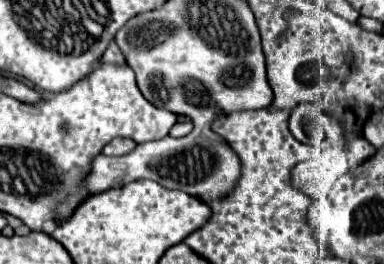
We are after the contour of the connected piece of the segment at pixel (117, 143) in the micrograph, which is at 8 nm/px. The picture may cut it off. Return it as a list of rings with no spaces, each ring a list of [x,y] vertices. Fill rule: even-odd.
[[[116,138],[113,139],[109,144],[106,145],[106,152],[102,152],[107,156],[121,156],[124,153],[129,153],[131,152],[134,147],[136,147],[136,143],[132,141],[131,139],[126,139],[126,138]],[[123,146],[128,146],[128,150],[126,152],[120,153],[120,150],[122,150],[124,147]]]

